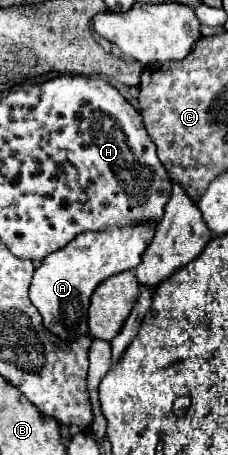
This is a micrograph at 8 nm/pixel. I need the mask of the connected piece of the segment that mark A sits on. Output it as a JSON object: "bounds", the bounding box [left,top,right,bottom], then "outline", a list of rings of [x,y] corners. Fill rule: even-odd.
{"bounds":[29,225,155,339],"outline":[[[129,225],[111,227],[97,233],[77,235],[75,241],[63,249],[45,257],[45,261],[35,269],[29,297],[43,317],[43,325],[59,339],[69,339],[73,335],[89,335],[87,307],[93,289],[107,277],[123,271],[133,271],[147,245],[155,233],[153,225]]]}

